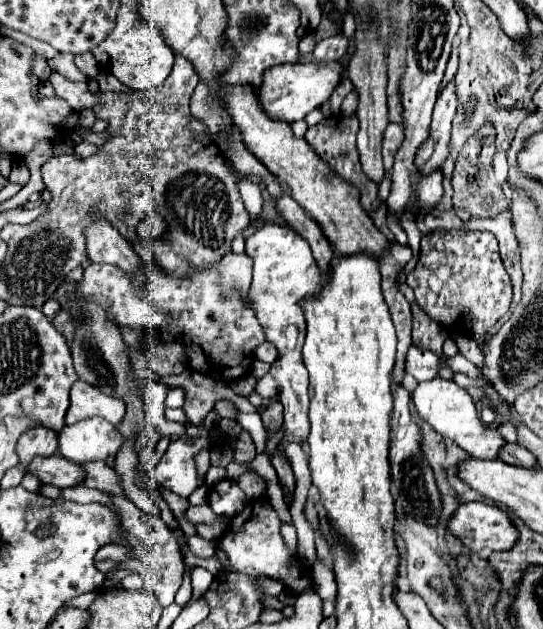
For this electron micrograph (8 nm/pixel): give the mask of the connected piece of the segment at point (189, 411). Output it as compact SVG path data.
M185 369L181 375L161 377L161 383L185 389L185 407L183 407L183 411L185 411L187 419L197 427L201 427L205 423L207 413L213 409L213 405L219 399L229 399L241 412L257 412L256 407L247 398L234 393L233 389L227 387L223 381L217 381L217 379L211 379L211 377L205 377L205 375L197 375L191 369Z

